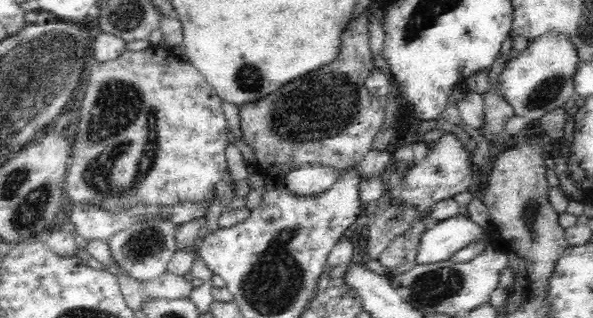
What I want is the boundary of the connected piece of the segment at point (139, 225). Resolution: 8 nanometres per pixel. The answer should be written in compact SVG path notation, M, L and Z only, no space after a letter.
M148 212L107 241L109 253L121 271L134 279L154 279L167 271L168 262L178 248L176 229L177 224L170 220L168 212Z

